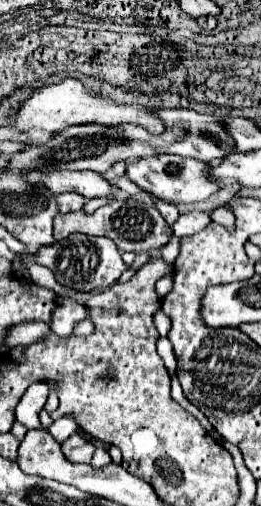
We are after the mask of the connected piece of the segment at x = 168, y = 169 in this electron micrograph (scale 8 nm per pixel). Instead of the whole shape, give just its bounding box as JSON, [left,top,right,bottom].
[126,155,220,203]

